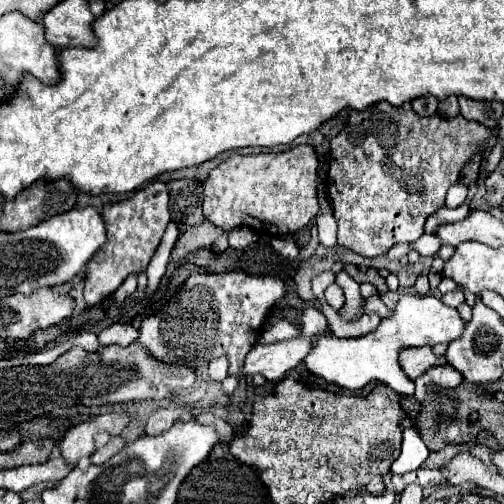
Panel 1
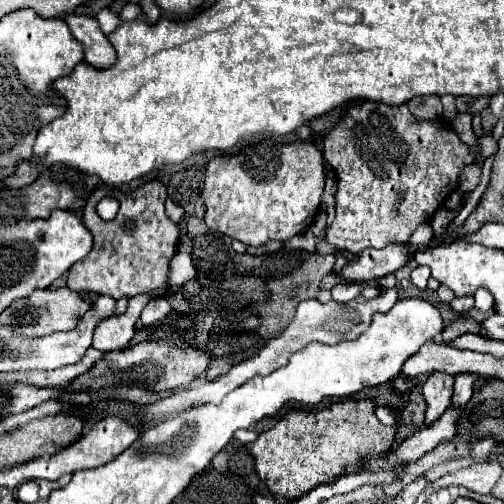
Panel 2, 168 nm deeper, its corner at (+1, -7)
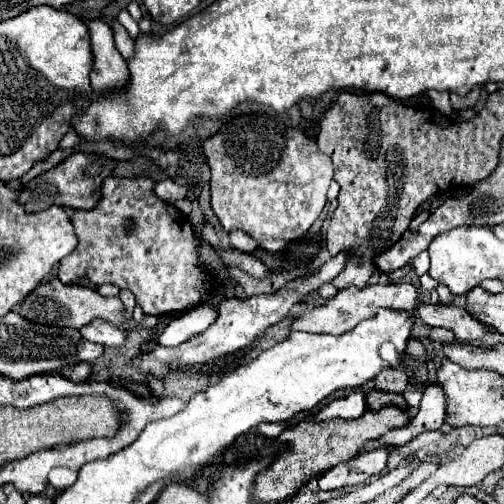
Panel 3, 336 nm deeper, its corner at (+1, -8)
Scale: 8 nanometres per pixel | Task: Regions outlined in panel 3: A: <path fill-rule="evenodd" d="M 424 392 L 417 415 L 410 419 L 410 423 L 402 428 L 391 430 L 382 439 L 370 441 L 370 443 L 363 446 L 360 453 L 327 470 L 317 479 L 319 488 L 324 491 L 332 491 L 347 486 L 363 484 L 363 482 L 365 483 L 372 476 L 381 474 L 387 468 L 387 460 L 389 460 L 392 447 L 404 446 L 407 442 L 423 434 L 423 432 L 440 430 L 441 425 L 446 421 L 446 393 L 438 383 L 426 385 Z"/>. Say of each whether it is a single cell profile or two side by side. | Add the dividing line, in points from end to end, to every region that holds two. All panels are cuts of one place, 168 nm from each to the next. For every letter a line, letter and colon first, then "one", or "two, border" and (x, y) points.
A: two, border (391, 447), (378, 445), (360, 453)

